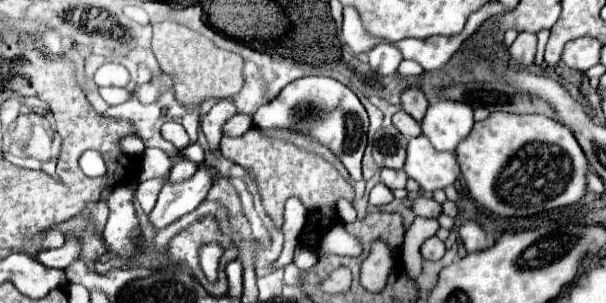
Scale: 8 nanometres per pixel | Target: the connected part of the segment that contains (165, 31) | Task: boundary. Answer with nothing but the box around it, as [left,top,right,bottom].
[151,21,244,111]

